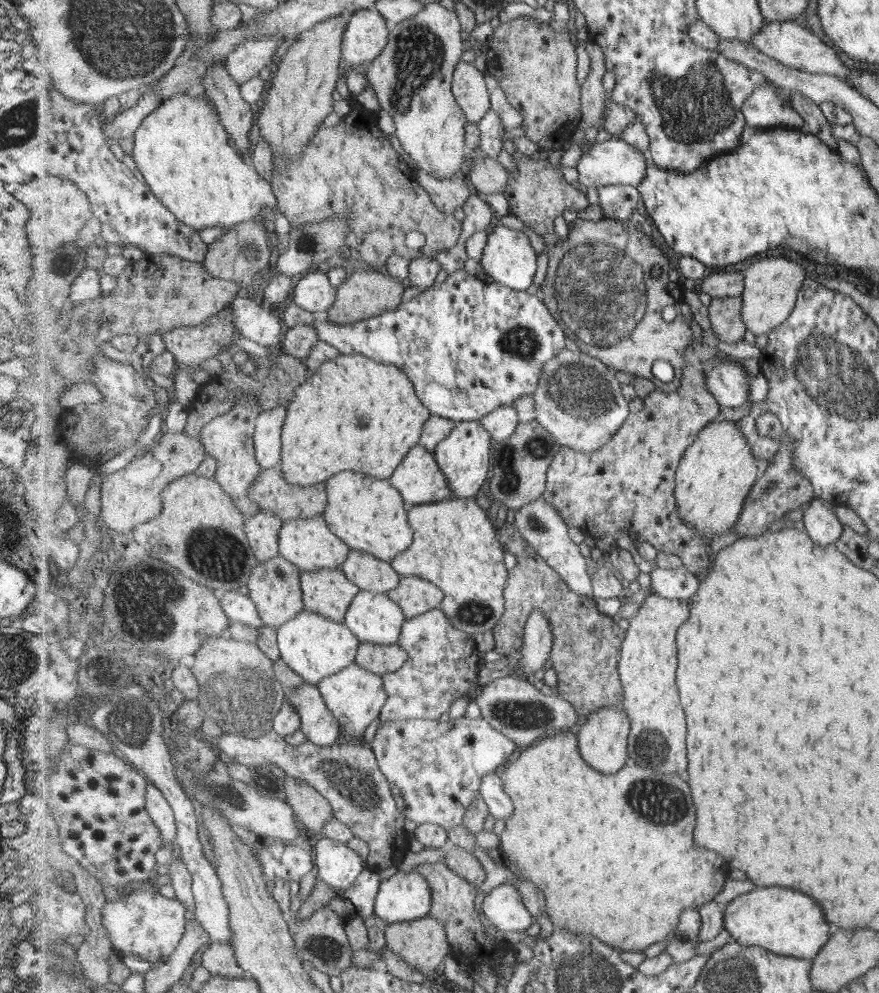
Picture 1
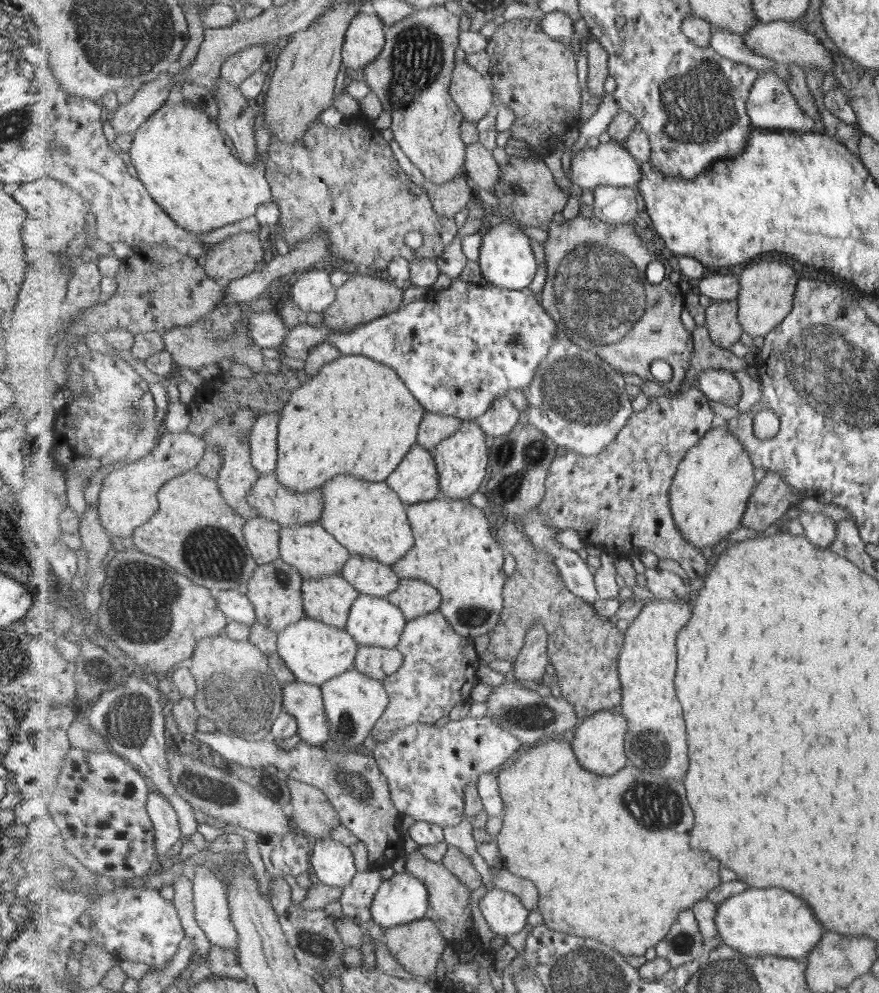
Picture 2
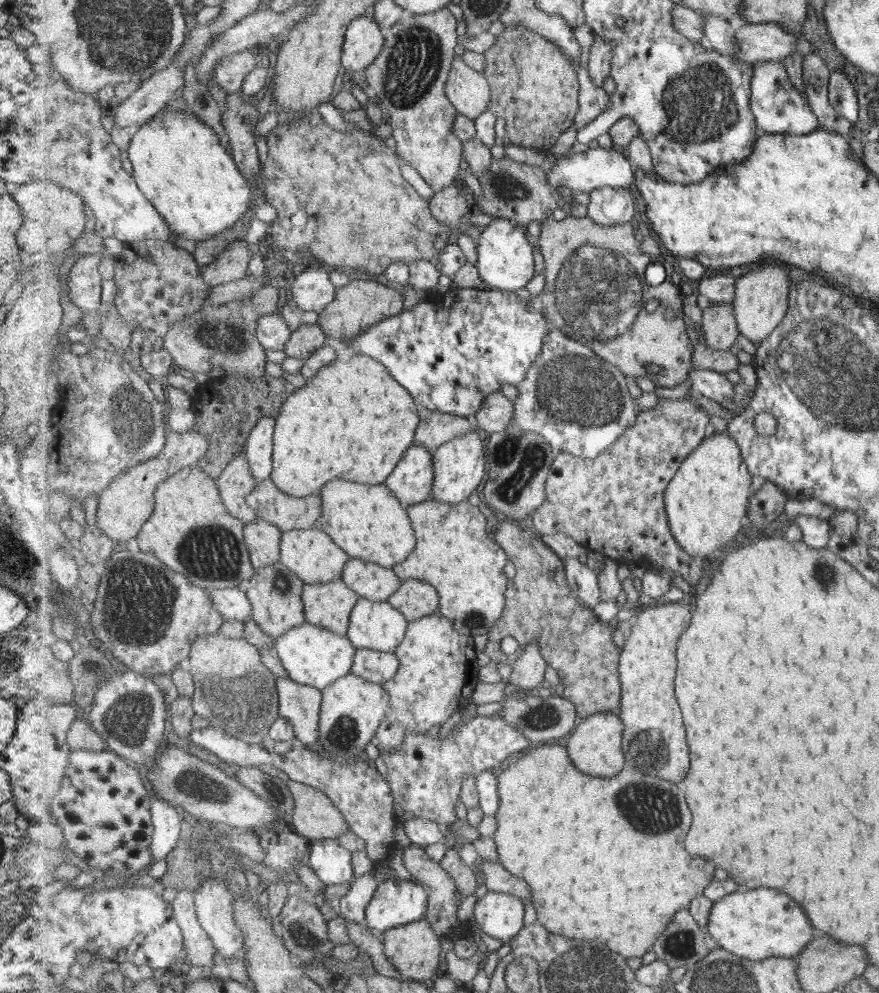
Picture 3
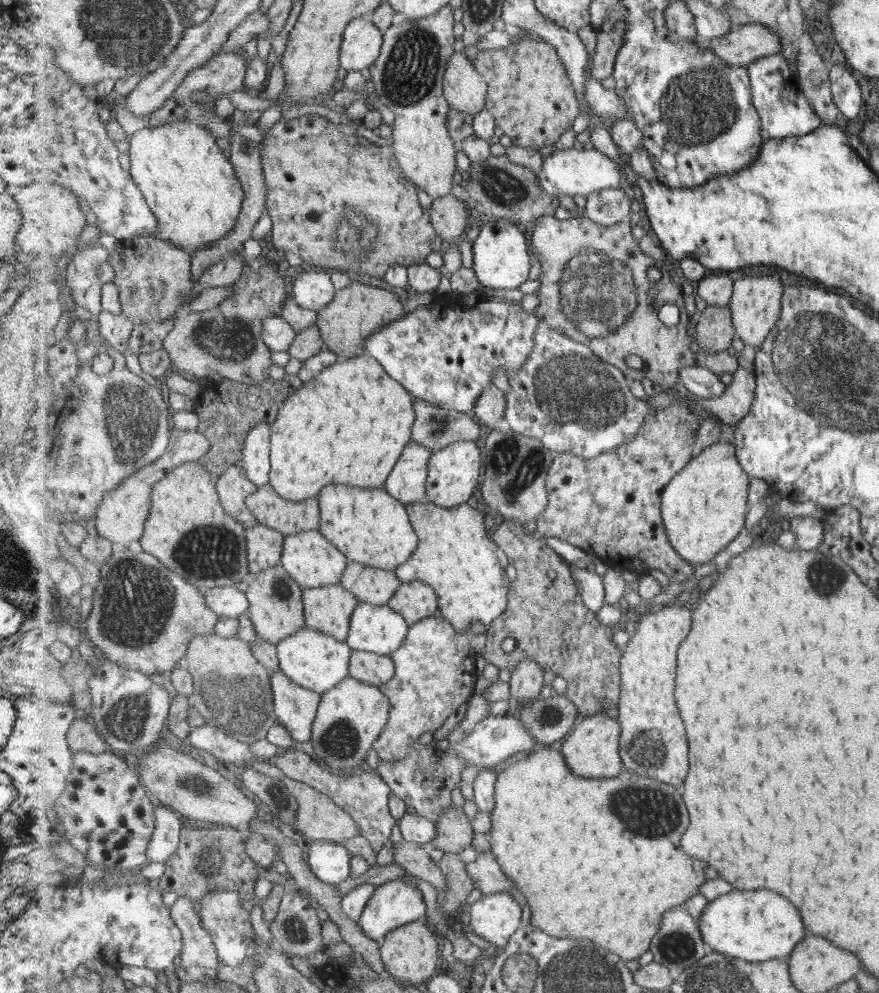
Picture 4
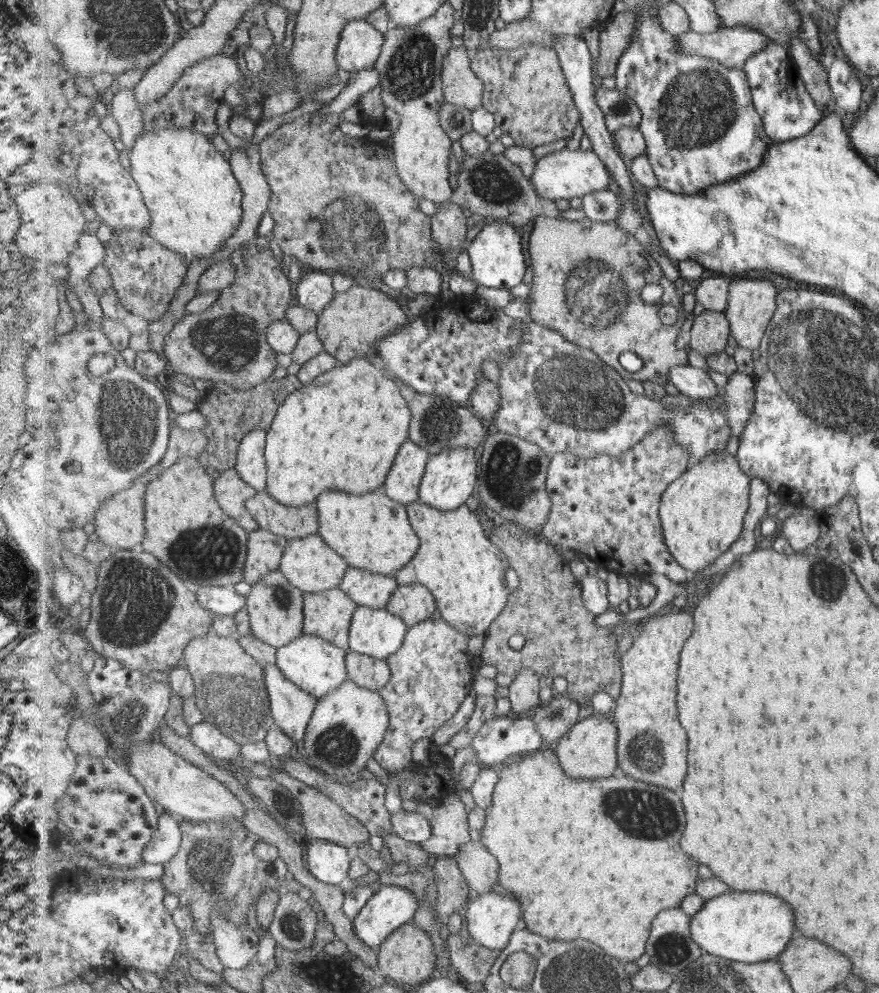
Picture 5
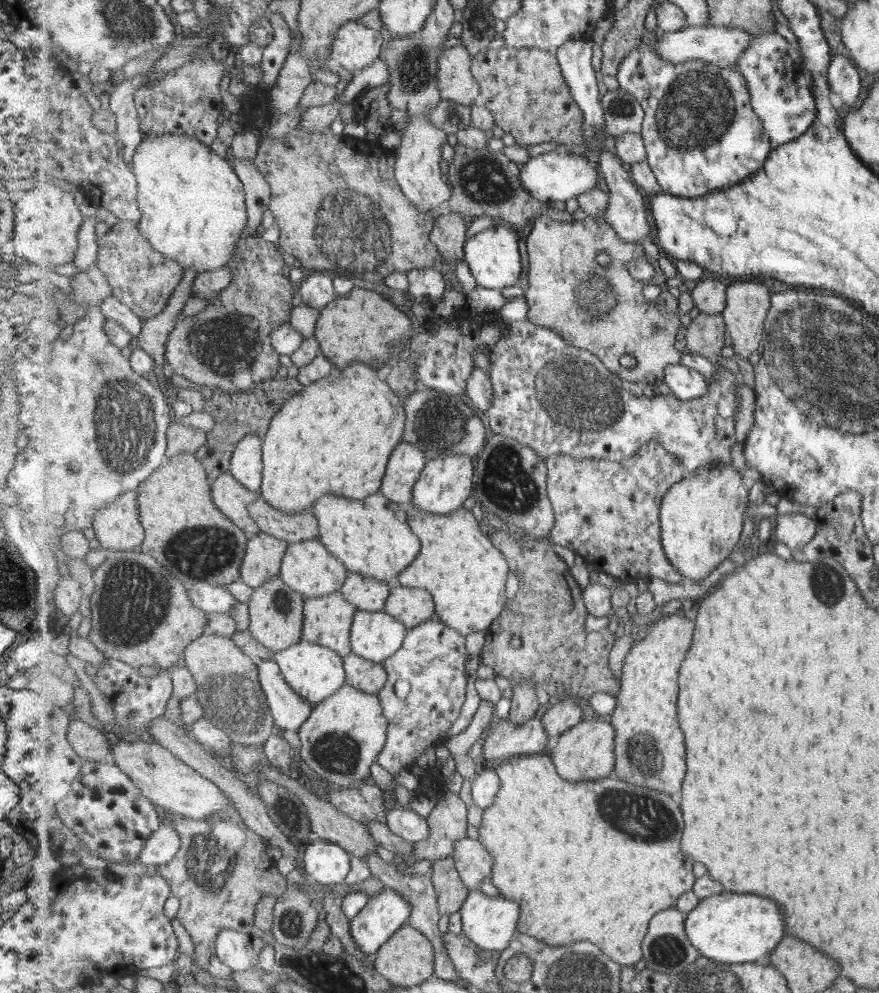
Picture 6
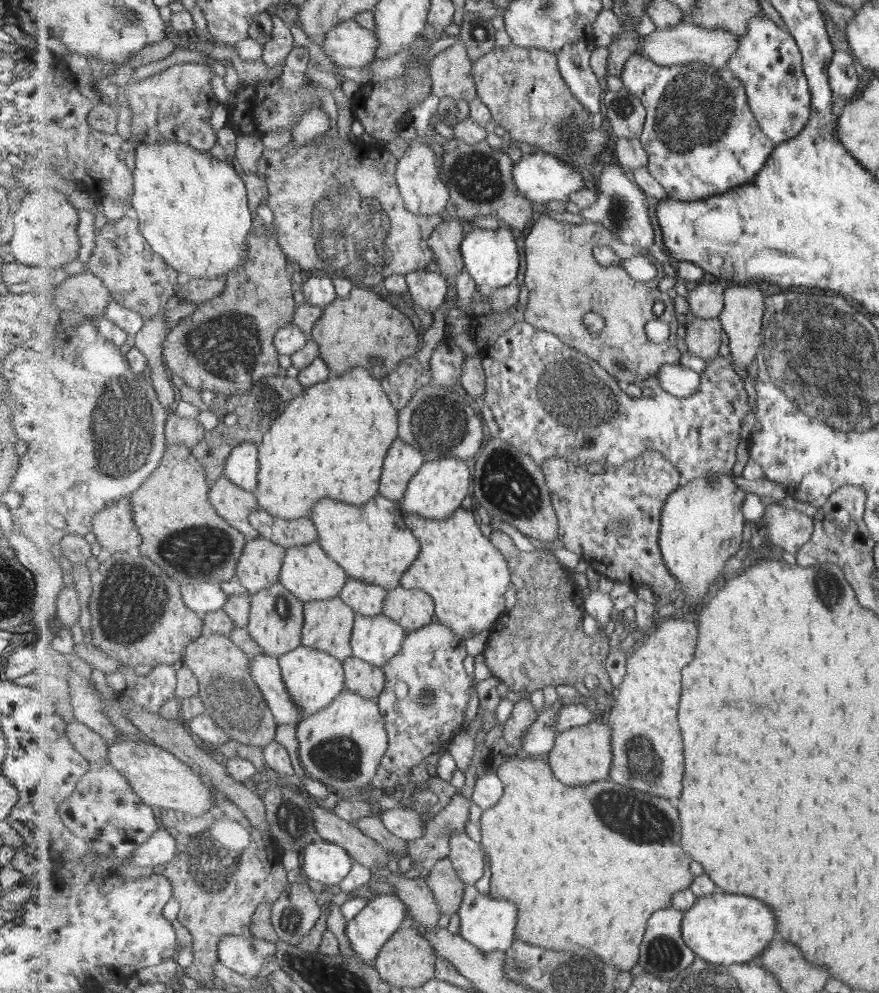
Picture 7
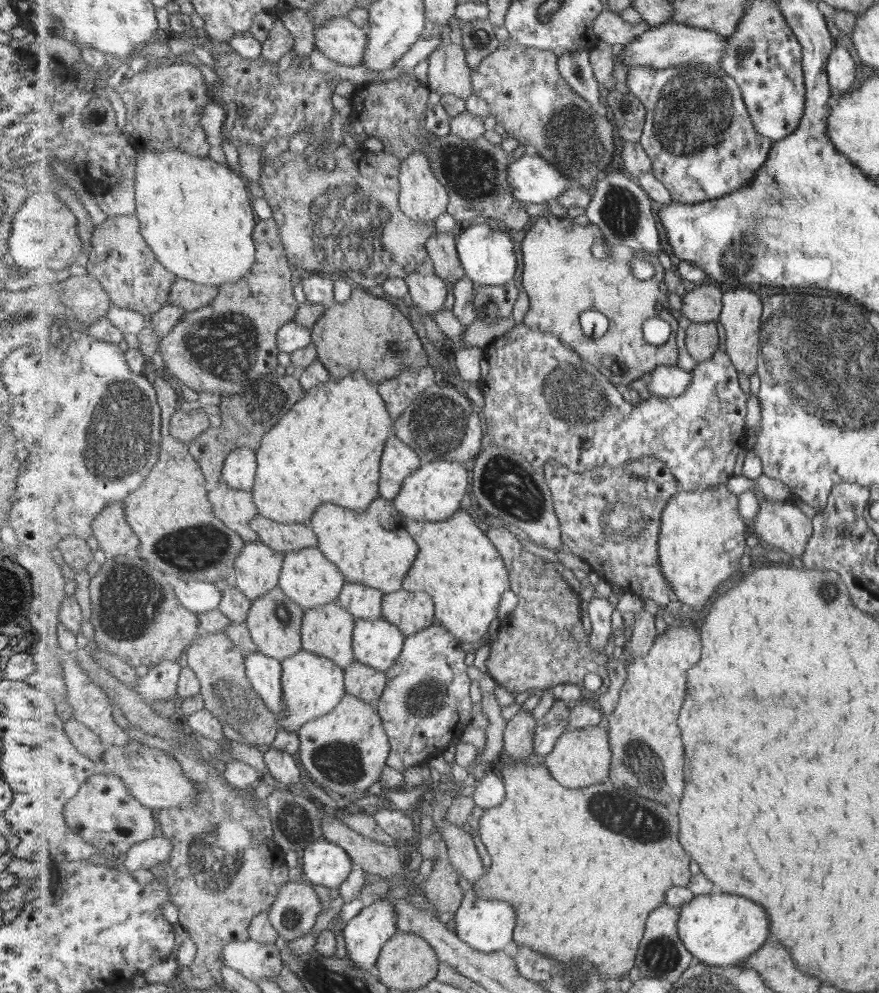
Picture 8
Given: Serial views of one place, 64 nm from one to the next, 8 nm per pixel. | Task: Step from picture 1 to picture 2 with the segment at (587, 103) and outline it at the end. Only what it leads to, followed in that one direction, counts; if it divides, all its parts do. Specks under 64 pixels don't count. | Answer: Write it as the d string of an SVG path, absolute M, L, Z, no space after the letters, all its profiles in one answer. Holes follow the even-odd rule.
M591 39L587 44L589 59L588 91L597 98L605 97L605 80L609 78L609 53L598 41Z

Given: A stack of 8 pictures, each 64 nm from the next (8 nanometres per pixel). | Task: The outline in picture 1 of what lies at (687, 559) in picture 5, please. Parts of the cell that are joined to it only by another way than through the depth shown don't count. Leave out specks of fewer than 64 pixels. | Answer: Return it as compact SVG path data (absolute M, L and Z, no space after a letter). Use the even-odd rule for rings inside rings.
M721 417L711 421L701 430L695 442L686 450L678 466L676 499L680 506L680 513L686 523L692 529L697 529L707 543L712 539L713 534L719 532L725 534L739 520L746 498L758 480L757 461L758 458L755 456L754 448L742 431L740 424L737 421L724 420Z

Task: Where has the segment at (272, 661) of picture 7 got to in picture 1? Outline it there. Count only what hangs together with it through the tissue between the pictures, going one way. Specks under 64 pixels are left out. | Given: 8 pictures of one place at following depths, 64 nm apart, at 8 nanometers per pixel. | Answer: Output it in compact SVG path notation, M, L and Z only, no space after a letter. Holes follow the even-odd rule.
M307 684L289 690L288 701L301 715L301 730L307 740L330 747L344 736L342 724L327 706L319 686Z

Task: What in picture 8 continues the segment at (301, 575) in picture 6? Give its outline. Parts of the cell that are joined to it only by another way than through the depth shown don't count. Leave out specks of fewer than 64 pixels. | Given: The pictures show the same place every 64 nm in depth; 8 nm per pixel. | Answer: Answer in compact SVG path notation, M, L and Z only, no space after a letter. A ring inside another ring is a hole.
M318 547L288 551L280 576L280 587L296 602L302 606L303 612L313 608L337 601L347 580L342 570Z

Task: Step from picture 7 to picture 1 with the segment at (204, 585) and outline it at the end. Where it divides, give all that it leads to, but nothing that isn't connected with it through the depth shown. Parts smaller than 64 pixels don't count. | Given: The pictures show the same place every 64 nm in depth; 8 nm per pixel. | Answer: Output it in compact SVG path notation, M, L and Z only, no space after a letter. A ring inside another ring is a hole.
M231 588L222 598L223 610L231 622L243 623L259 630L265 626L259 616L258 606L251 596L241 594L238 588Z

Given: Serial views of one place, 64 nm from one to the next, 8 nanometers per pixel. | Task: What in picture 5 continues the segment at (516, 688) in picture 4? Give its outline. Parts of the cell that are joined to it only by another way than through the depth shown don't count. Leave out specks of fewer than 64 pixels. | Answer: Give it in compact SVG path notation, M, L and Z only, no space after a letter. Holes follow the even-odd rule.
M531 668L523 669L510 684L511 712L509 715L514 718L528 716L531 710L541 703L539 700L539 692L543 686L543 679L537 676L537 671Z

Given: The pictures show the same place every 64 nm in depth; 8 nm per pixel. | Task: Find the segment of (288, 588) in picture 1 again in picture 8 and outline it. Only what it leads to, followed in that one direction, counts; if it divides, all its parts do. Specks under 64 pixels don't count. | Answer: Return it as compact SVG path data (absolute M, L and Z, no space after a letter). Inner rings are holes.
M280 586L257 597L251 603L247 624L259 652L283 662L304 649L302 627L305 613L302 606L296 603Z

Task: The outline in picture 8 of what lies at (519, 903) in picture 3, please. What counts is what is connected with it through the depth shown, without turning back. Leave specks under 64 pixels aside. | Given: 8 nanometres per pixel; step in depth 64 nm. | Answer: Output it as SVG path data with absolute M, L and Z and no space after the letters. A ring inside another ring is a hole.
M460 874L458 875L459 886L461 886L465 896L463 896L461 908L454 917L456 921L455 932L467 944L481 952L502 952L503 948L507 948L514 941L514 930L518 924L518 912L509 902L479 898L478 894L473 890L472 883L460 876Z

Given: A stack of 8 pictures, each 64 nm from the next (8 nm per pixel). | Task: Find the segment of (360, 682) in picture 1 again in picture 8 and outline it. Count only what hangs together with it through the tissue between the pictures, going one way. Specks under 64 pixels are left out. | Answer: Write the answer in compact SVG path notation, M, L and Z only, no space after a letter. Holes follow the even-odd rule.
M346 693L329 714L310 720L298 730L300 750L297 758L303 765L313 782L331 791L340 793L344 798L359 791L367 790L381 778L383 768L387 766L387 758L392 752L390 735L387 734L382 715L376 704L363 702L361 698Z

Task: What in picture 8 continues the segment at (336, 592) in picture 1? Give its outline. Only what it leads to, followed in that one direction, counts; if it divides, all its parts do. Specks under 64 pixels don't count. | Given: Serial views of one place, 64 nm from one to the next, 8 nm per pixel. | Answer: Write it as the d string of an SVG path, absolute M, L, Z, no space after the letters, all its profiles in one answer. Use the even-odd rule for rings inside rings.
M338 601L307 610L302 627L302 646L307 652L325 656L325 658L333 660L339 668L346 670L356 661L354 654L355 626L356 620L353 618L353 614L349 610L345 610L345 607Z

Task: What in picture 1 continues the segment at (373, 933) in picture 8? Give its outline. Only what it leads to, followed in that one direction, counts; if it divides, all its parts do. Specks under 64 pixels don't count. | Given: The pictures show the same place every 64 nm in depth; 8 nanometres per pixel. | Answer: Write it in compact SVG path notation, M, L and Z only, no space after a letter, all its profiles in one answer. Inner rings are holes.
M413 870L387 874L379 889L375 915L388 924L429 916L433 906L432 886L426 876Z

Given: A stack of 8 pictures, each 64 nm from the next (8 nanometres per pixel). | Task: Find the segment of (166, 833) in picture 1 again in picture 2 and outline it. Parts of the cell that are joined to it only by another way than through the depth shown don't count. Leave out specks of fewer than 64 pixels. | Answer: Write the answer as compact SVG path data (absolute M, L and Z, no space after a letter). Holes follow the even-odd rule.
M155 786L151 791L147 812L155 823L158 854L165 855L182 838L178 814L171 801Z

